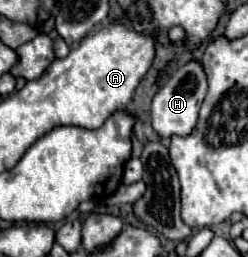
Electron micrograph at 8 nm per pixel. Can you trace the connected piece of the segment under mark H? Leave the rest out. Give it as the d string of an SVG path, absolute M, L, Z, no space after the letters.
M192 60L180 70L176 70L152 100L152 128L156 130L156 134L162 138L188 136L196 126L198 110L204 96L206 96L206 74L202 66Z

